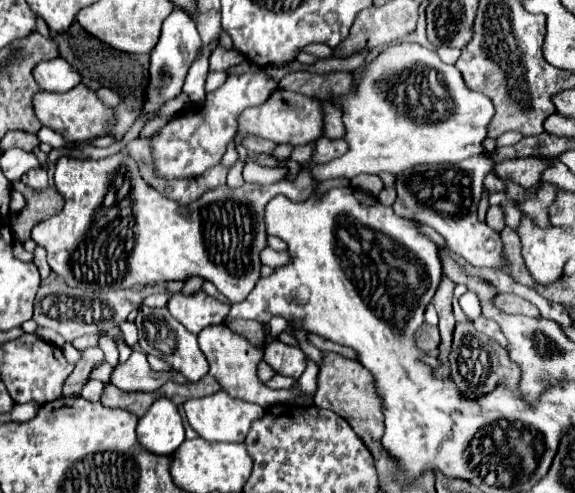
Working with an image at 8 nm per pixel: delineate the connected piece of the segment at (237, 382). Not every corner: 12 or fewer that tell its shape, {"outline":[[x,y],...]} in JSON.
{"outline":[[226,324],[198,334],[208,374],[230,396],[272,404],[313,404],[260,382],[264,350]]}

